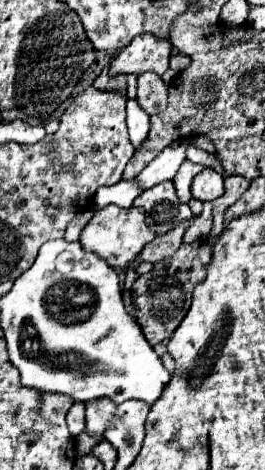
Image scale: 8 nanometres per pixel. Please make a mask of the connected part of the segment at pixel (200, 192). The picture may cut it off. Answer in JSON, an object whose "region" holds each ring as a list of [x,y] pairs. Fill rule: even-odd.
{"region":[[[210,168],[202,170],[192,180],[192,198],[196,198],[196,200],[202,200],[202,202],[216,200],[222,194],[224,194],[224,178]]]}

